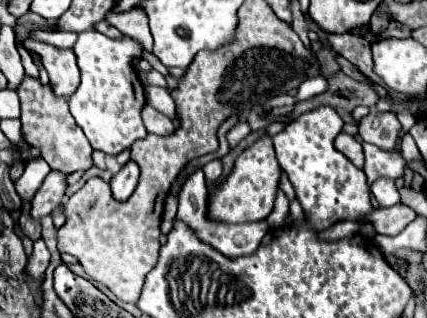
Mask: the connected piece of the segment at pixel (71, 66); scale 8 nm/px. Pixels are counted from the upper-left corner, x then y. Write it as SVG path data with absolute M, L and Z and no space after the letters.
M26 39L24 47L40 53L42 63L48 71L50 83L52 87L56 87L58 95L70 97L76 91L80 83L80 69L76 65L76 55L72 49L58 49L54 45L32 41L32 39Z

